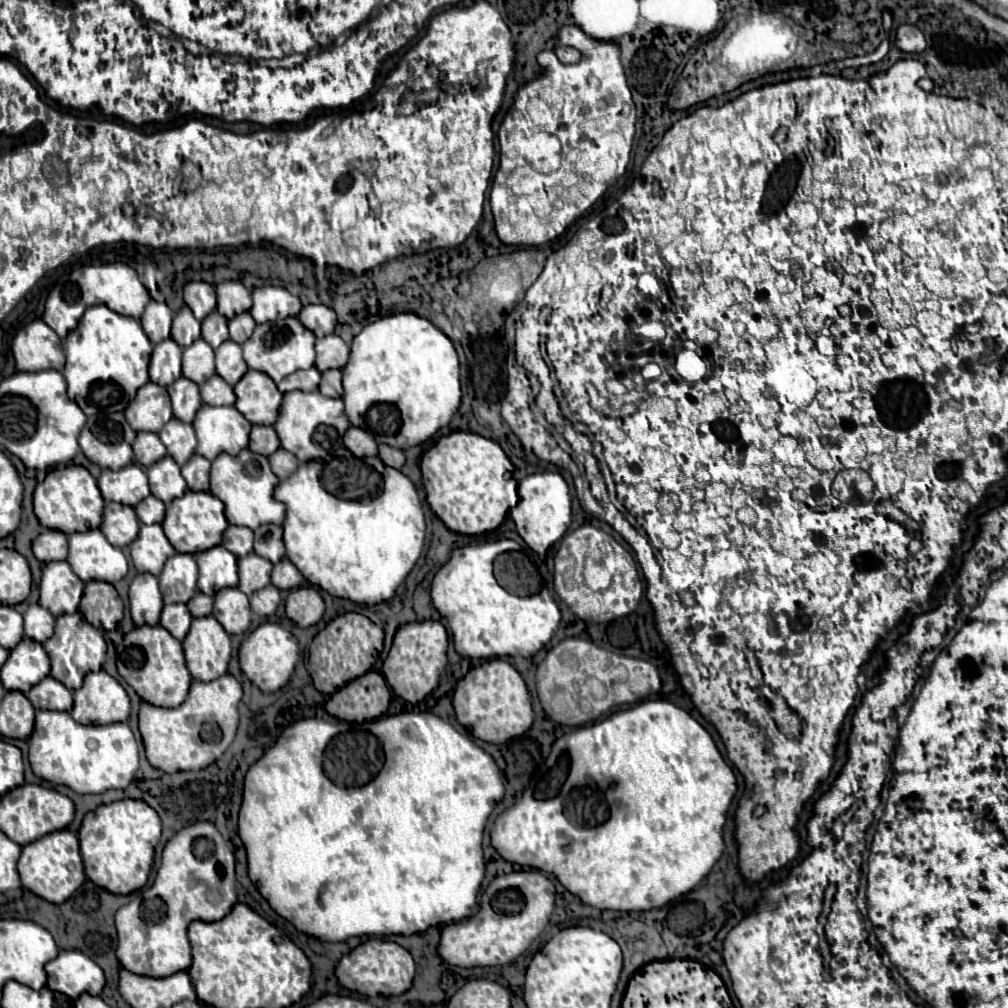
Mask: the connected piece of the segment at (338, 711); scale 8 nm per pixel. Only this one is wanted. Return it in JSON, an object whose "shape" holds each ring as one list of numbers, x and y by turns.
{"shape":[[368,671,326,699,326,711,342,721,378,719,390,705,390,689,382,673]]}

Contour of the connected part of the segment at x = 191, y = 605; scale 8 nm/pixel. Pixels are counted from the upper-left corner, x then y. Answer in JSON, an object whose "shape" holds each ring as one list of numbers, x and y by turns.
{"shape":[[198,593,194,595,188,603,188,609,194,617,208,617,212,615,212,609,214,609,214,599,210,595,204,595,204,593]]}

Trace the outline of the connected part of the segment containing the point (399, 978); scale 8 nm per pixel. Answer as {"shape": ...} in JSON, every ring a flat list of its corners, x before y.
{"shape":[[370,939,366,943,360,943,354,951,344,955,336,967,336,977,346,989,368,997,402,995,412,987,414,975,416,975,416,963,412,955,398,943,384,939]]}

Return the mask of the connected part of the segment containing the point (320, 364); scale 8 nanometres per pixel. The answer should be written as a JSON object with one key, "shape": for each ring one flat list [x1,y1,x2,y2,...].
{"shape":[[326,335,316,341,316,369,342,369,348,363,350,347,338,335]]}

